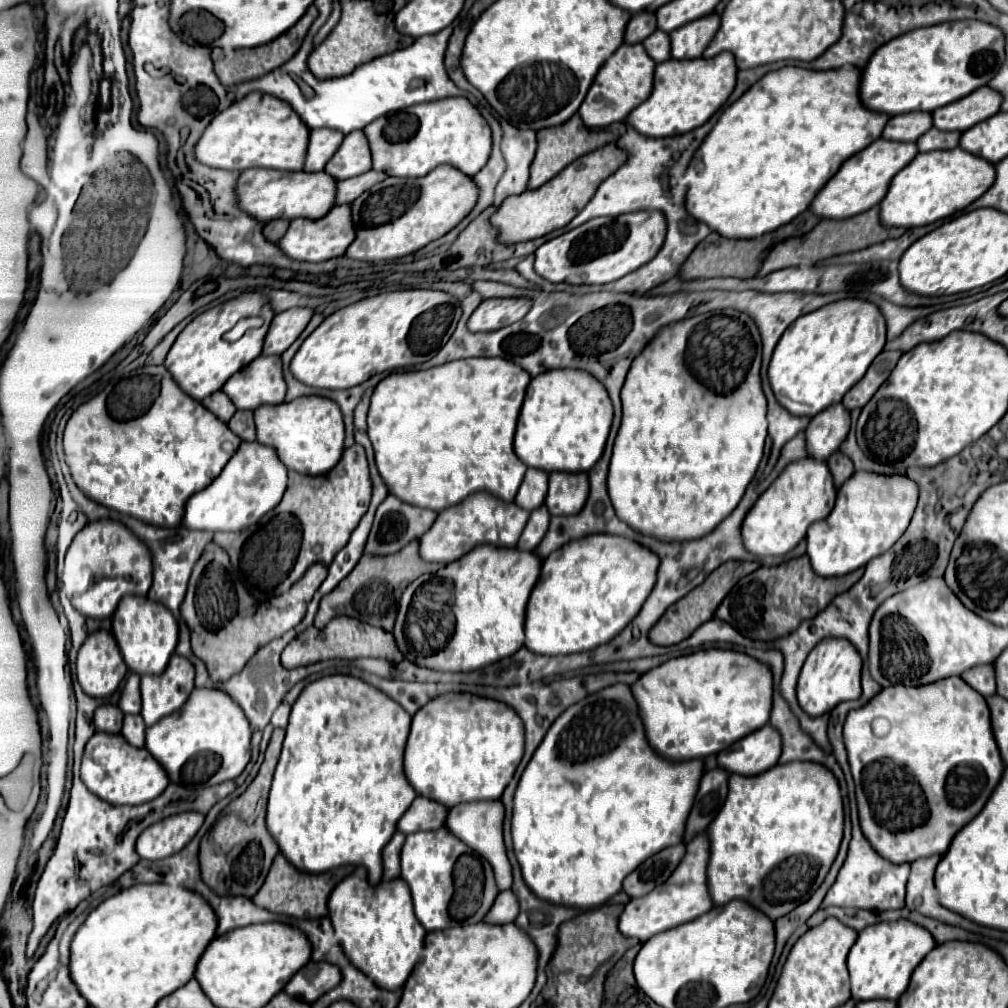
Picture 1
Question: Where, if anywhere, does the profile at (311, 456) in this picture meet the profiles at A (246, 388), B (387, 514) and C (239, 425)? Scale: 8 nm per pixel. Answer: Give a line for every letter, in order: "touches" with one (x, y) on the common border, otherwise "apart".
A: touches (269, 404)
B: apart
C: touches (254, 425)

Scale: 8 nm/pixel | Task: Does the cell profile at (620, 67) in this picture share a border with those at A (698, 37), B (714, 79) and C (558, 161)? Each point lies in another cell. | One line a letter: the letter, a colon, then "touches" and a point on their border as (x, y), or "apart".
A: apart
B: touches (648, 96)
C: touches (588, 126)

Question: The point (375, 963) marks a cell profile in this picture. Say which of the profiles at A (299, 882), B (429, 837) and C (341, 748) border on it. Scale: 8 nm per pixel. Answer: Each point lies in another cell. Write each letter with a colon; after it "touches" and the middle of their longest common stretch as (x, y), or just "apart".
A: touches (327, 905)
B: touches (412, 904)
C: touches (363, 866)

